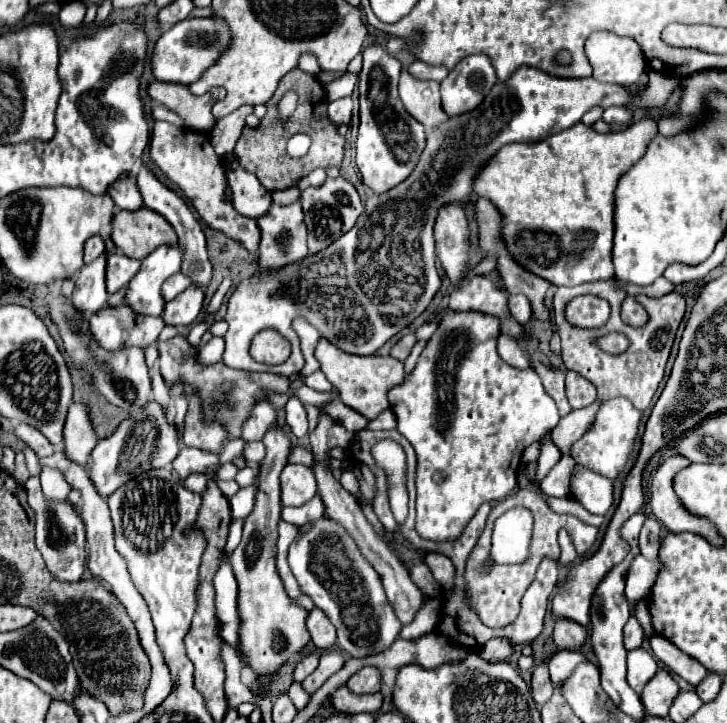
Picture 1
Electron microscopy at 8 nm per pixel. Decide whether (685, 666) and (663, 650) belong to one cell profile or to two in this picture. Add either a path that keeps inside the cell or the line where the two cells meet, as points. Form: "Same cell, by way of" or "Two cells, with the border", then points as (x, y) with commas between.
Same cell, by way of (673, 663)

